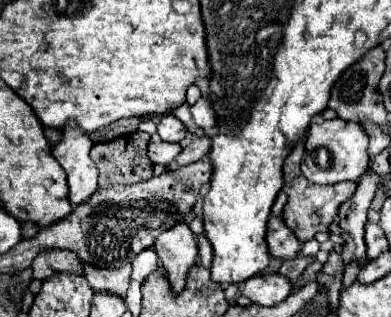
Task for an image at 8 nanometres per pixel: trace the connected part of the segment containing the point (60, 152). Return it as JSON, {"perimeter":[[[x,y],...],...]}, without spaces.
{"perimeter":[[[67,121],[61,129],[61,139],[51,147],[53,157],[67,173],[69,185],[69,201],[71,205],[79,205],[87,201],[89,195],[97,191],[97,169],[89,157],[93,143],[75,121]]]}

